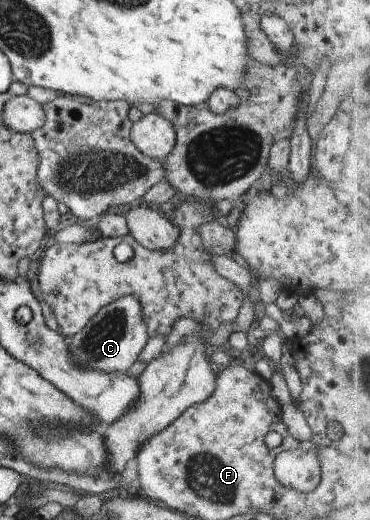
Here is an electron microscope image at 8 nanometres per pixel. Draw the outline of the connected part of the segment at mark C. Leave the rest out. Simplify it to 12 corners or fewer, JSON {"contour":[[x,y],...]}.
{"contour":[[128,295],[66,338],[82,370],[126,372],[148,333]]}

